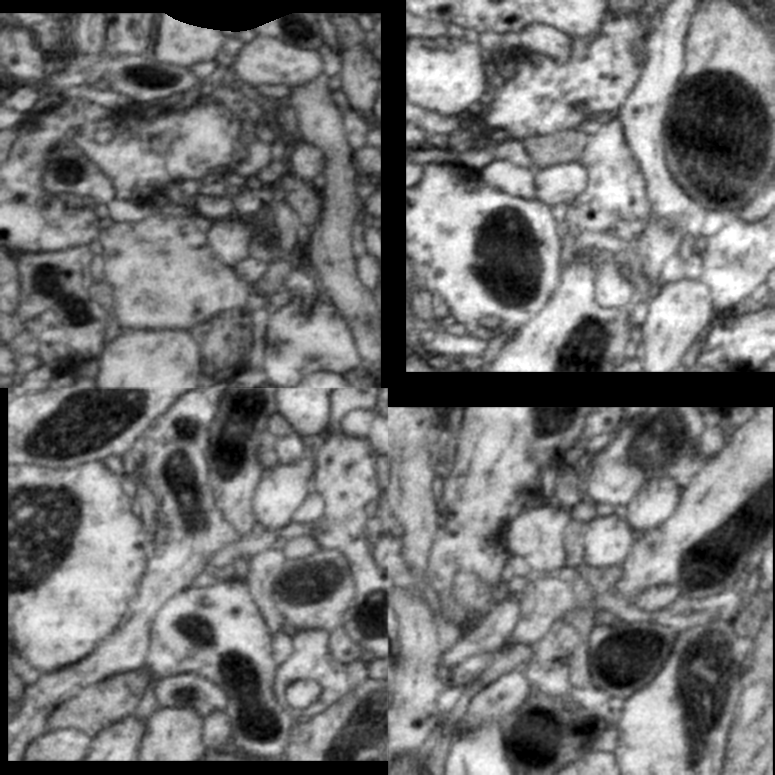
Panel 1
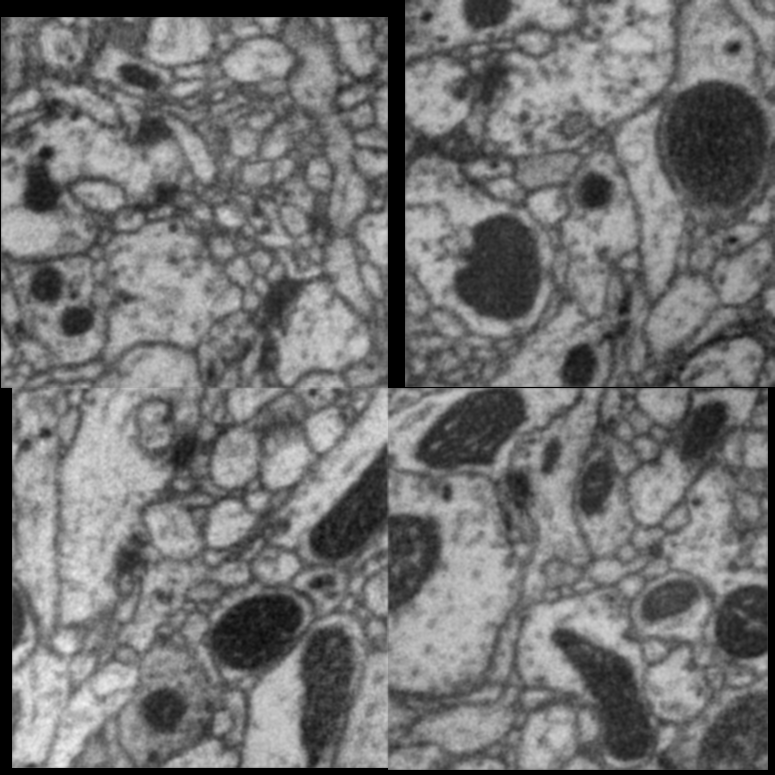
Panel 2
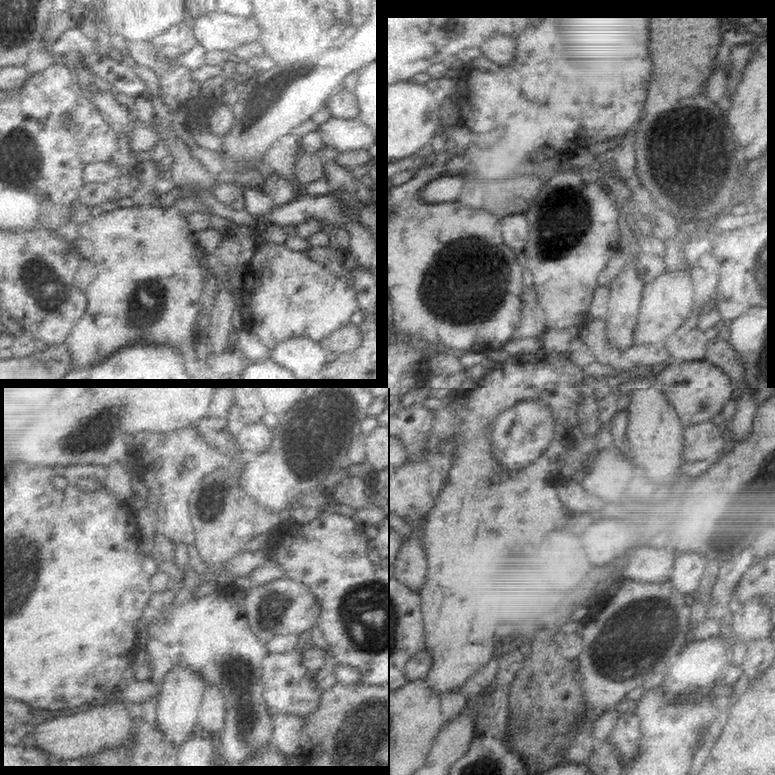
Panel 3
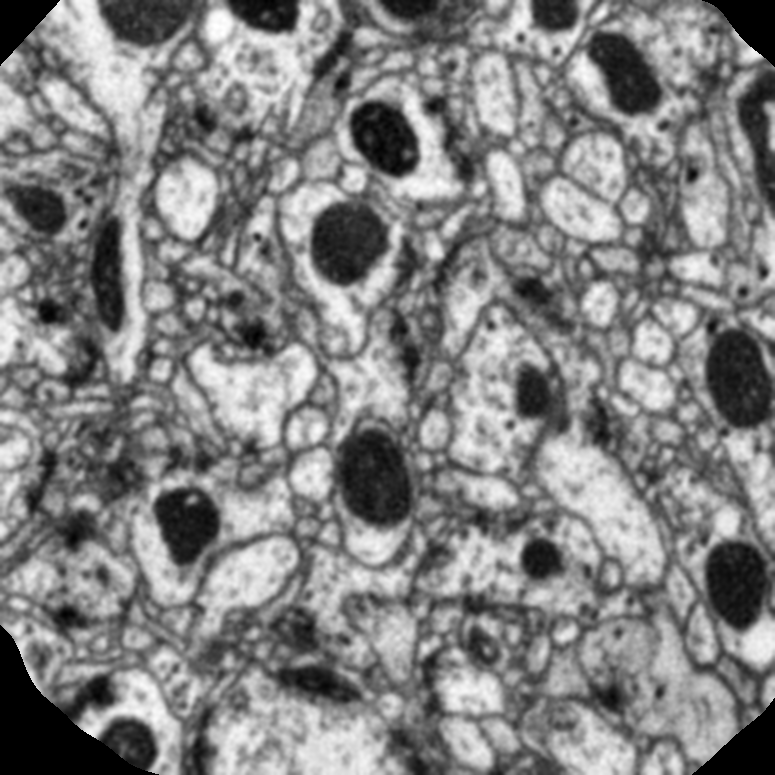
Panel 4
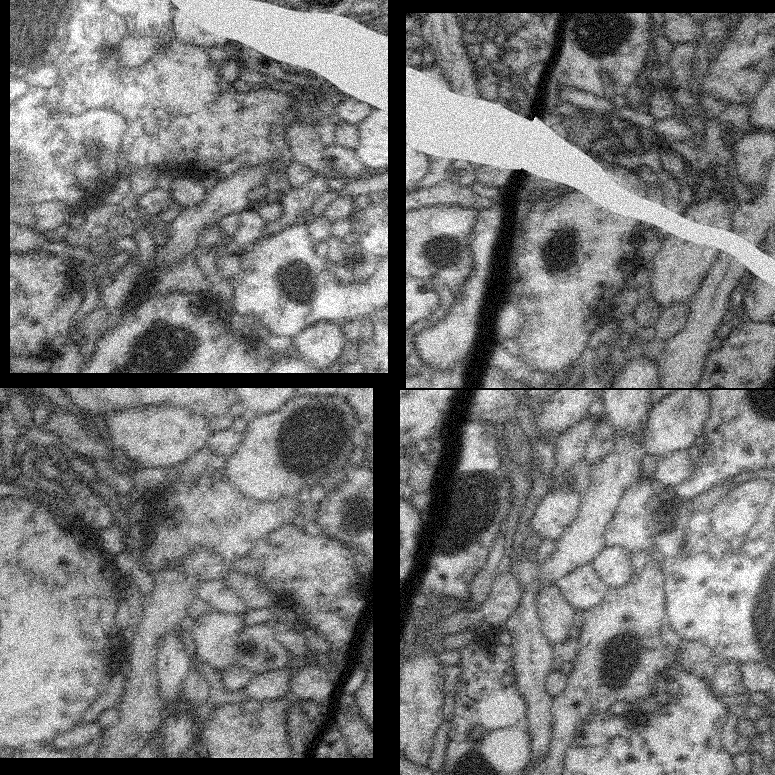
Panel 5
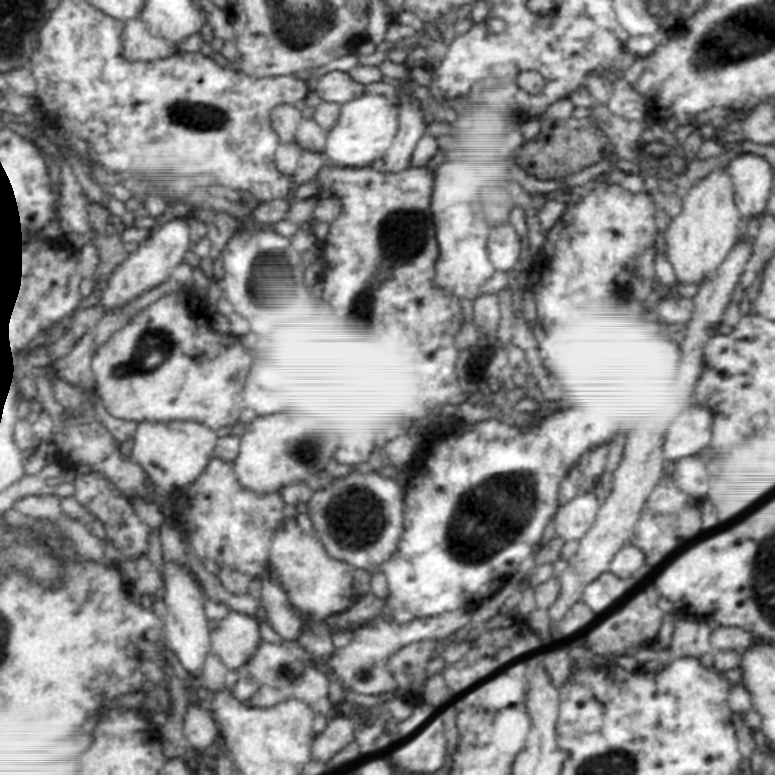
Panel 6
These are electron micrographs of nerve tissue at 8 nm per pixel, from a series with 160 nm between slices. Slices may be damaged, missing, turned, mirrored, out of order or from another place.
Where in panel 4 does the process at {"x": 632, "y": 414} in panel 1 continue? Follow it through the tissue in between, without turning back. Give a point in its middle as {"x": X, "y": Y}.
{"x": 494, "y": 93}

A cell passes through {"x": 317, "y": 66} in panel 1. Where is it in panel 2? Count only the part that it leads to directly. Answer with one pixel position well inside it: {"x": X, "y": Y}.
{"x": 253, "y": 61}

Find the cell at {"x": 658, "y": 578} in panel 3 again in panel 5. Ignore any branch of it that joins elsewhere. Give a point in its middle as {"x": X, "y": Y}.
{"x": 614, "y": 563}

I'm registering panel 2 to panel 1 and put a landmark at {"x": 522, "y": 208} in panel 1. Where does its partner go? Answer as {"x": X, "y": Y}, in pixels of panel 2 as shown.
{"x": 521, "y": 223}

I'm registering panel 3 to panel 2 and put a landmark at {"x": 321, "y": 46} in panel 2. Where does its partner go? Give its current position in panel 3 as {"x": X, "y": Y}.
{"x": 308, "y": 21}

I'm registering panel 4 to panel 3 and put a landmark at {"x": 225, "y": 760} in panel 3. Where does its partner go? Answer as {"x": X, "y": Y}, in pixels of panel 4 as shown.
{"x": 557, "y": 768}

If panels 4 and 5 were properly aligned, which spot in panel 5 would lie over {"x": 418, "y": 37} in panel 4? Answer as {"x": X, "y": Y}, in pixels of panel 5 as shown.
{"x": 674, "y": 175}

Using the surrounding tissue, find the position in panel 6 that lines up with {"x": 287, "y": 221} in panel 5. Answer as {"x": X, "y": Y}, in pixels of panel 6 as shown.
{"x": 272, "y": 221}

